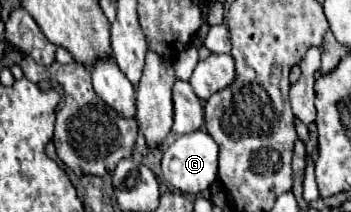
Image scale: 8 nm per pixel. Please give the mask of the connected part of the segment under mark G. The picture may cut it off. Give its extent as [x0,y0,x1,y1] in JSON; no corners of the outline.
[162,131,218,193]

